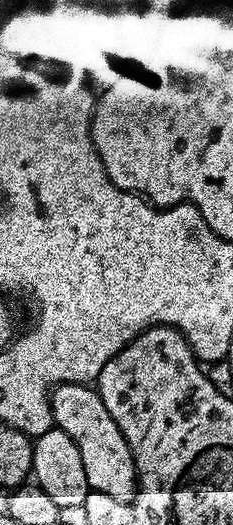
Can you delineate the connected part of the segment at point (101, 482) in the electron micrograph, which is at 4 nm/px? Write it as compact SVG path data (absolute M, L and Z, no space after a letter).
M58 384L51 393L53 423L63 429L79 446L79 458L83 458L83 470L94 492L102 492L124 504L137 494L137 467L129 449L127 438L119 430L115 418L103 406L103 398L96 387L84 384Z

